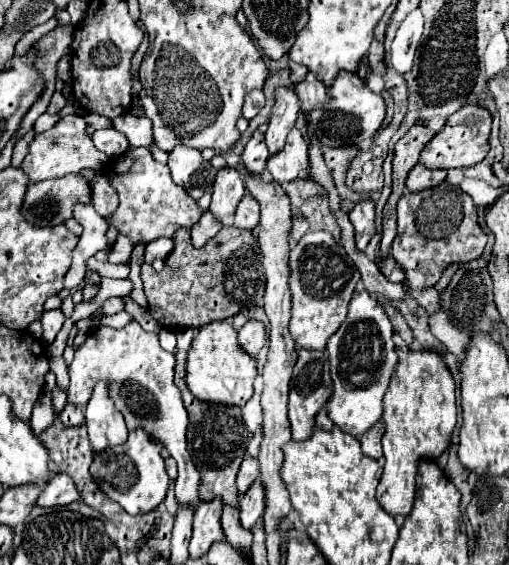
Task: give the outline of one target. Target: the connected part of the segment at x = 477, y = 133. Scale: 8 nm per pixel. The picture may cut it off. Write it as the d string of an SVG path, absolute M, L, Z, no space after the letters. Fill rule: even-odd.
M464 105L454 115L450 115L448 123L440 133L432 137L432 141L424 147L420 155L420 163L428 169L452 169L452 167L472 167L480 163L486 153L490 151L488 137L490 137L492 115L486 107L480 105Z

